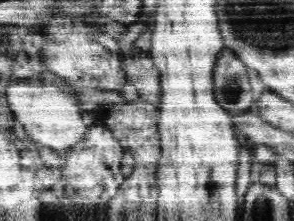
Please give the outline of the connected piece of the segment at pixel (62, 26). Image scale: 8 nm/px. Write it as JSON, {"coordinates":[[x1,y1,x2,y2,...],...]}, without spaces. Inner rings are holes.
{"coordinates":[[57,19,44,26,59,36,59,43,55,47,51,47,51,51,47,53,47,57,51,57,51,69,65,83,72,86,77,85,87,87,87,89,99,87,99,89,105,89,105,91,109,91,109,89,117,89,118,91,129,83,127,74,119,65,120,58,118,56,88,39,91,26,97,26,97,24,87,19,83,22],[61,41,63,41,63,45,61,45]]}

